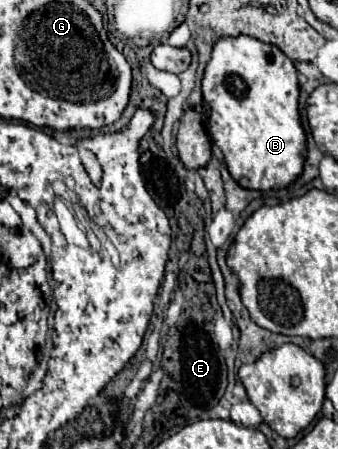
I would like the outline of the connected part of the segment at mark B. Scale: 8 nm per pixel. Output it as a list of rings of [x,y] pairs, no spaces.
[[[249,36],[221,38],[213,46],[203,76],[203,98],[209,106],[209,134],[221,148],[233,180],[247,190],[273,190],[293,184],[305,166],[305,130],[299,116],[299,80],[293,62],[277,48]]]

